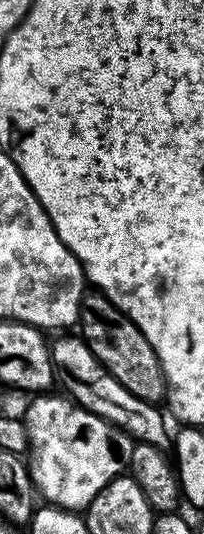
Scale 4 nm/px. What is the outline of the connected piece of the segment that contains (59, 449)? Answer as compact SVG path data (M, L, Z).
M38 395L34 402L26 409L26 417L24 416L24 424L26 426L26 440L28 442L28 458L30 457L30 467L28 467L28 474L33 484L33 488L40 494L42 492L43 502L49 503L61 510L82 511L86 506L92 503L92 499L96 499L96 495L105 485L111 484L119 476L118 473L123 472L124 462L130 456L130 447L132 444L131 438L123 434L122 430L117 429L116 426L111 425L109 421L105 421L103 417L97 417L88 412L87 409L82 408L81 405L75 403L73 400L62 397L46 397L50 395Z

